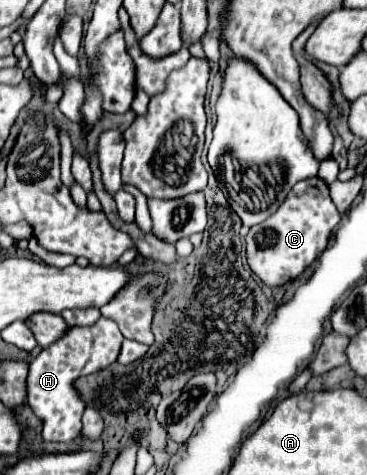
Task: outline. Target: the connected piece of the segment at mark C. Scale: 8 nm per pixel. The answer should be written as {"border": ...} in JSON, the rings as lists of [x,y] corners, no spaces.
{"border":[[[310,178],[298,182],[268,220],[250,228],[246,236],[246,260],[250,270],[270,288],[292,282],[326,250],[340,218],[342,214],[334,206],[324,180]]]}

